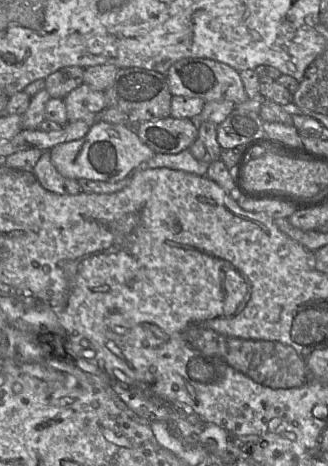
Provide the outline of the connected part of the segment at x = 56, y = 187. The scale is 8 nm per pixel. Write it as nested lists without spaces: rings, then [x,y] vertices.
[[[44,151],[34,167],[34,173],[48,191],[61,195],[77,195],[83,192],[77,180],[66,178],[58,172],[51,161],[49,151]]]

